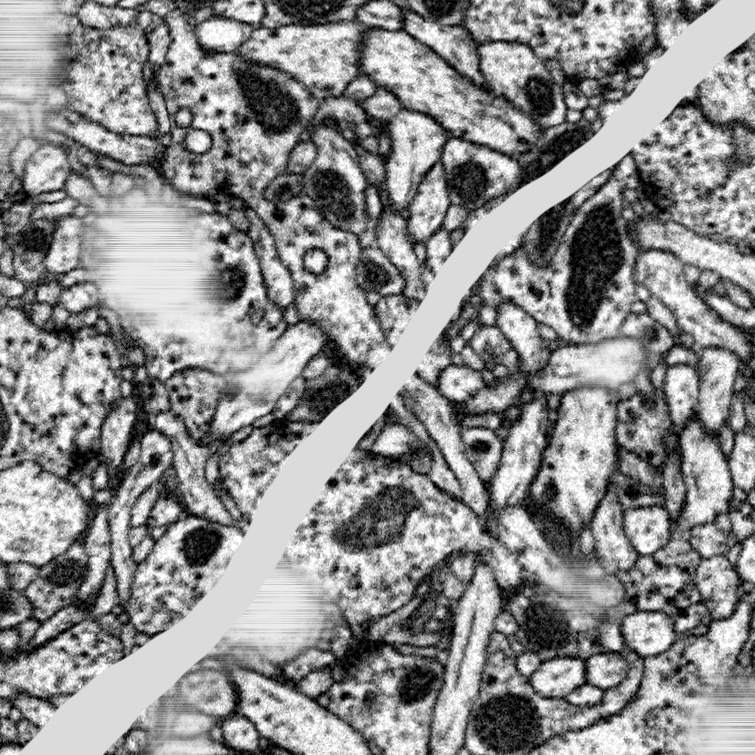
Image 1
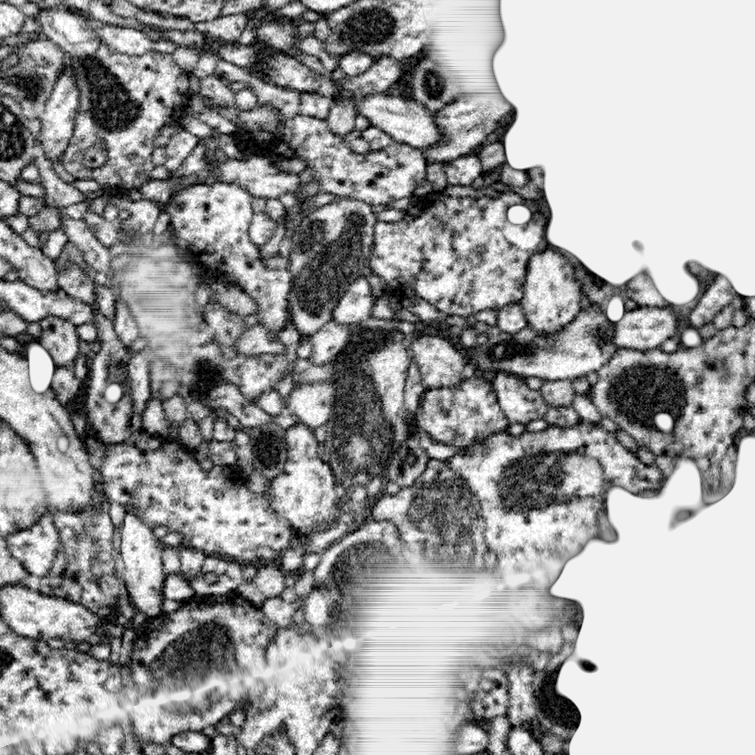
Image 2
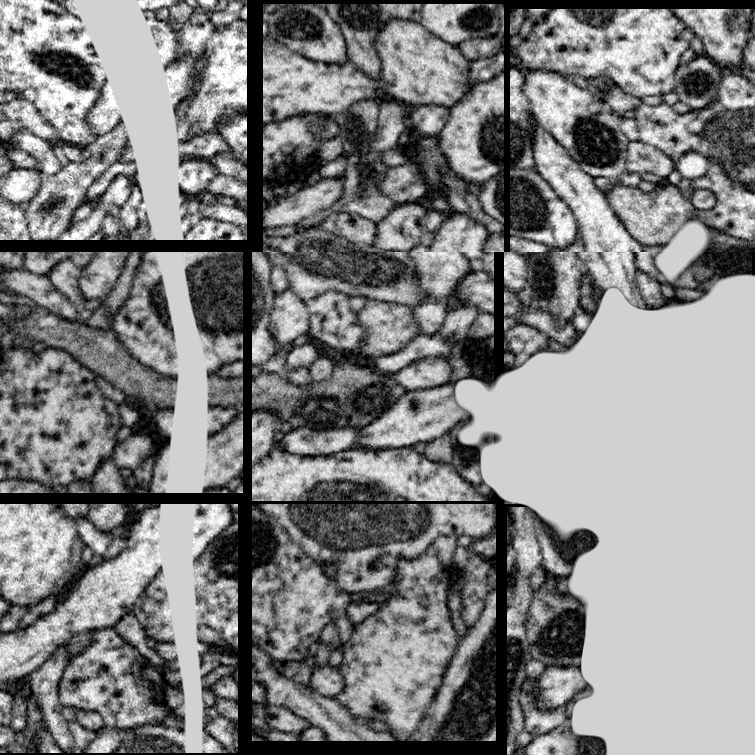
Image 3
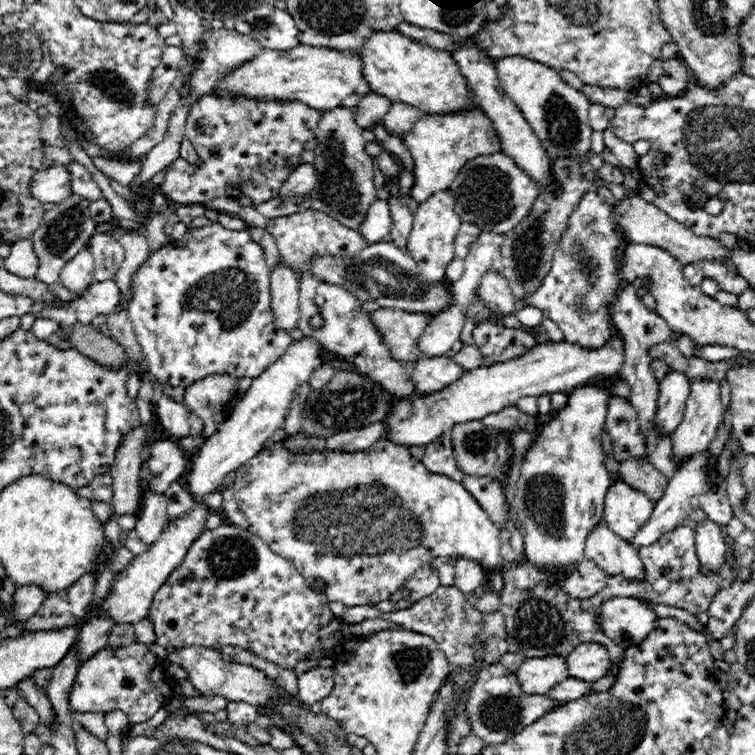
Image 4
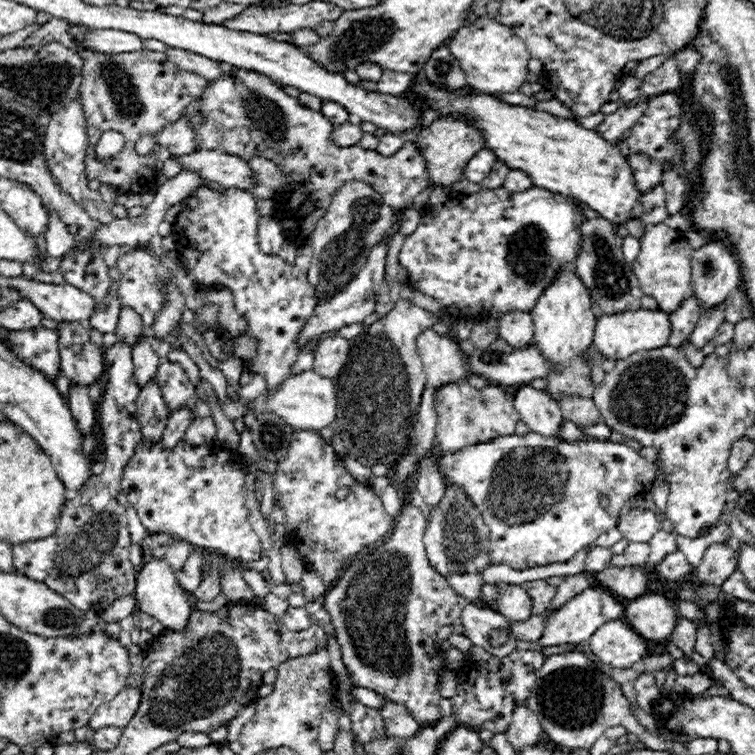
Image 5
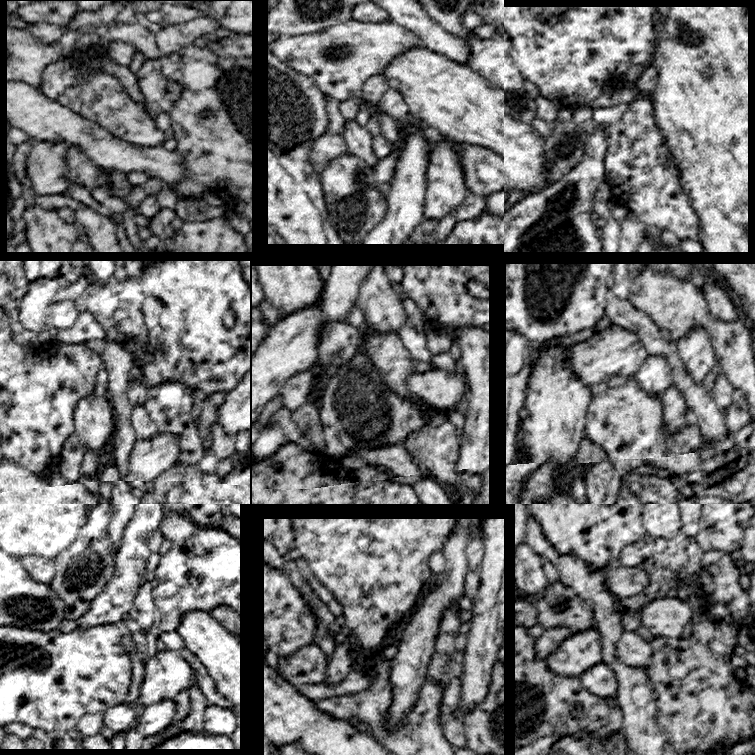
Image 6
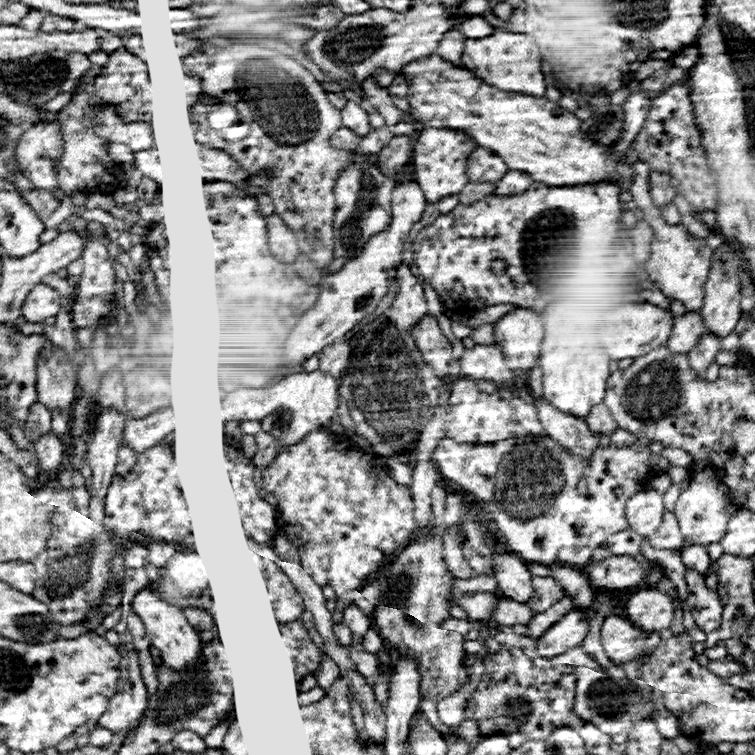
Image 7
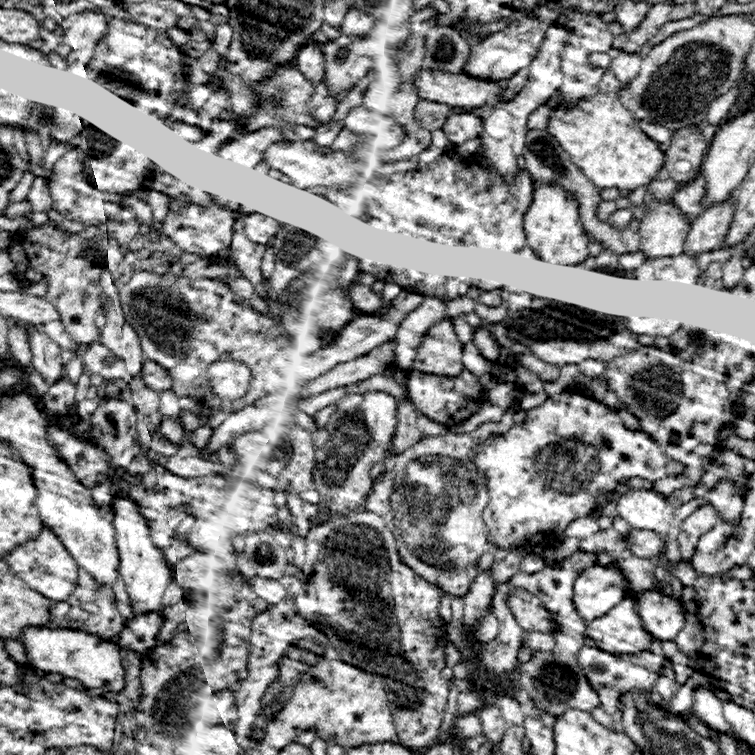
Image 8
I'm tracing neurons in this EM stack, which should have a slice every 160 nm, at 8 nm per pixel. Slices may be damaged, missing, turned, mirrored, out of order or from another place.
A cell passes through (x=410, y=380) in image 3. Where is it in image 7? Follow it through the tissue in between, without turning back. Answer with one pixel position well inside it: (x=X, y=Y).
(x=483, y=364)

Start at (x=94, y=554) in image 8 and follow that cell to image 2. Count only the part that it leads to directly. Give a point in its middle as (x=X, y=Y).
(x=8, y=386)

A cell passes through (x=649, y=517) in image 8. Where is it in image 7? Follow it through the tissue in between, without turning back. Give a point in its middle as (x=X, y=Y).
(x=645, y=511)

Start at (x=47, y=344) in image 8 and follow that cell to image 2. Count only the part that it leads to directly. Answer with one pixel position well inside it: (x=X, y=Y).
(x=59, y=340)

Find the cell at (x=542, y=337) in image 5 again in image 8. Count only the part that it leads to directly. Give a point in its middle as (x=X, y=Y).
(x=554, y=226)

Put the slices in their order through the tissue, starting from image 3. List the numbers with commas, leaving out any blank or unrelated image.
3, 4, 1, 6, 7, 5, 2, 8

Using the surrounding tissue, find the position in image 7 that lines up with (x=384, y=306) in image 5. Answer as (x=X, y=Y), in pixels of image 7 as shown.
(x=386, y=300)

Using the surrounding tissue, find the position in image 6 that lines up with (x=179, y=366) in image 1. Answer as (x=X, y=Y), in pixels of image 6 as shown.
(x=167, y=383)

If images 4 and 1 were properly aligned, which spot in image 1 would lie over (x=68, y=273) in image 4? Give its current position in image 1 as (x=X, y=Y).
(x=58, y=264)

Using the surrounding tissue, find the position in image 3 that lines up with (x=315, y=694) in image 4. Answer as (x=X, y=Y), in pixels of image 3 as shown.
(x=315, y=678)

